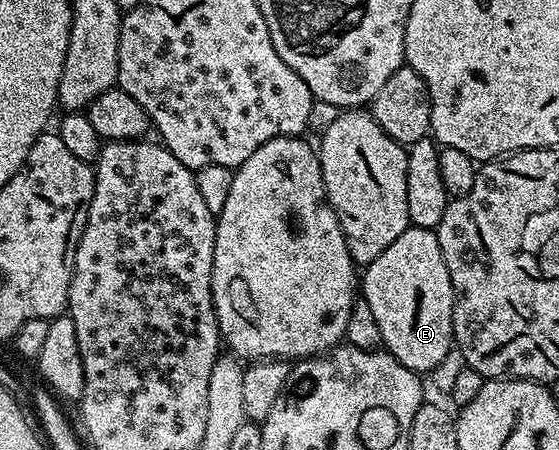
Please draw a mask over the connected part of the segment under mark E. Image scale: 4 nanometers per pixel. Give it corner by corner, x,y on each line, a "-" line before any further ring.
408,227
404,233
397,235
373,263
369,263
361,273
361,297
369,303
381,327
382,348
392,353
401,364
420,375
426,375
435,369
450,353
453,353
455,332
453,331
453,283
449,279
449,267
441,255
441,243
438,232
429,229

